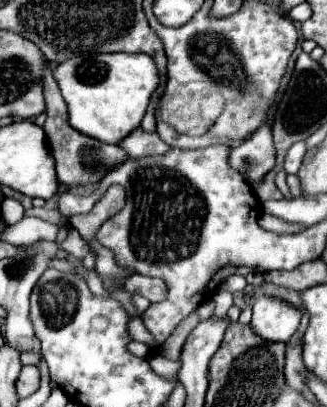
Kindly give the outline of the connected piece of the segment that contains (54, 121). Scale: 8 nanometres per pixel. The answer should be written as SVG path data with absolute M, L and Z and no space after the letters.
M47 64L41 76L41 84L43 84L43 94L45 94L45 106L47 106L47 120L43 124L51 154L55 158L55 166L57 166L57 174L59 174L59 182L73 186L73 184L83 184L83 182L97 182L101 176L105 176L105 172L109 172L115 164L123 162L127 158L125 150L121 150L115 144L105 144L99 142L95 138L89 138L77 130L73 130L67 122L67 106L65 100L59 94L59 88L51 76L51 66Z

